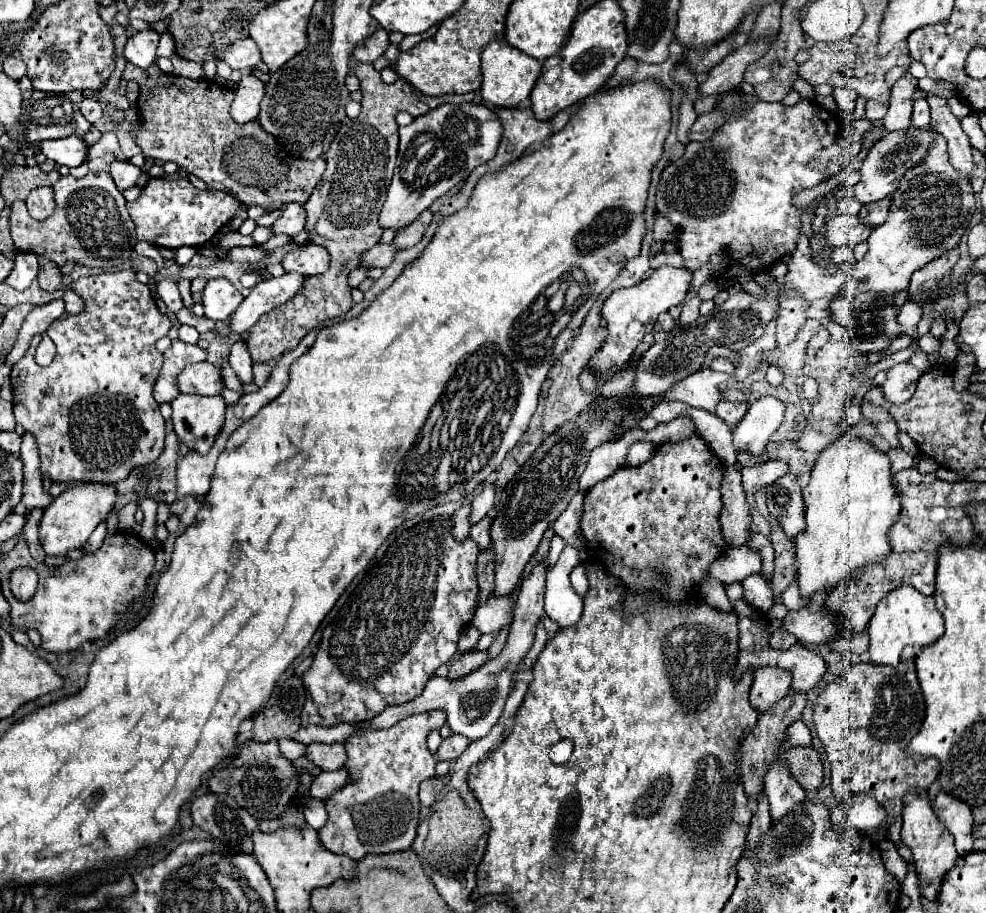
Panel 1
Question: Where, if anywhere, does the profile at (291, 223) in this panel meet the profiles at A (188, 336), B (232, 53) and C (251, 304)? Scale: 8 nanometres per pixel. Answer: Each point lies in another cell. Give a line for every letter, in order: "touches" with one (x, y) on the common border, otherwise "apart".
A: apart
B: apart
C: apart

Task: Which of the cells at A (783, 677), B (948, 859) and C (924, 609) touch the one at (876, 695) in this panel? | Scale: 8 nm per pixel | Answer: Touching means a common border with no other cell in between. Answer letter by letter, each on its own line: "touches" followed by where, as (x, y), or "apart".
A: apart
B: touches (907, 792)
C: touches (899, 658)

